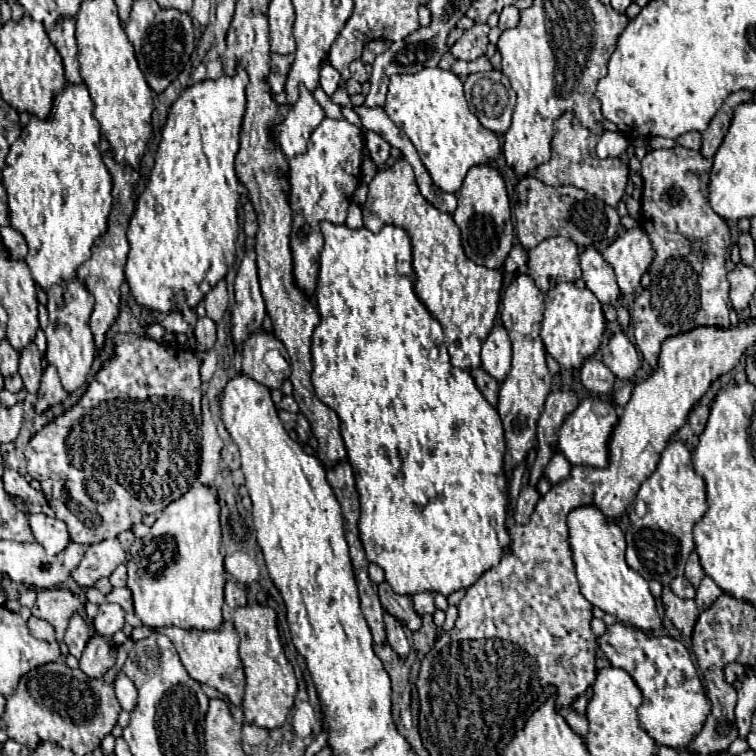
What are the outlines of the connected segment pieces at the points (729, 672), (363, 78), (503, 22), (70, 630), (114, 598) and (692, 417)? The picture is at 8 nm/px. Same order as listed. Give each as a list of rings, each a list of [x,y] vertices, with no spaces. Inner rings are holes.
[[[733,662],[733,664],[727,664],[727,666],[725,666],[725,680],[727,680],[729,684],[733,684],[735,680],[741,680],[743,676],[745,676],[745,666],[743,666],[743,664]]]
[[[355,60],[351,66],[349,66],[349,70],[351,70],[351,78],[353,80],[357,80],[357,82],[367,82],[369,80],[369,76],[367,76],[367,72],[365,72],[365,66],[363,66],[363,62],[361,60]]]
[[[505,6],[499,16],[499,28],[507,30],[507,28],[515,28],[517,24],[519,24],[519,10],[513,6]]]
[[[75,612],[75,614],[69,618],[69,626],[67,626],[67,630],[65,630],[65,644],[69,646],[69,652],[71,652],[75,658],[79,658],[89,638],[91,638],[91,634],[89,634],[87,622]]]
[[[113,588],[107,594],[107,602],[117,602],[125,608],[125,612],[133,612],[133,598],[131,598],[131,590],[129,588]]]
[[[697,406],[697,408],[691,410],[691,414],[689,414],[689,424],[691,424],[691,428],[693,428],[693,432],[695,432],[697,436],[705,430],[707,418],[709,418],[709,408],[707,408],[707,406]]]

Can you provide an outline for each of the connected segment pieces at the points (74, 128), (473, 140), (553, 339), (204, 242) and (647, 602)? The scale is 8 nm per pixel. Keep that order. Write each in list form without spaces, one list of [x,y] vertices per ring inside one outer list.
[[[83,82],[65,84],[65,88],[53,96],[51,114],[45,120],[33,114],[21,136],[11,144],[5,158],[7,166],[3,170],[3,186],[9,198],[11,226],[25,236],[29,246],[25,262],[31,268],[33,280],[43,290],[51,288],[53,284],[65,284],[65,280],[73,278],[77,268],[89,260],[97,236],[101,236],[101,232],[107,228],[113,180],[99,152],[99,136],[101,126],[93,116],[93,100],[87,86]]]
[[[439,66],[423,68],[415,74],[393,74],[389,78],[389,92],[387,92],[387,100],[385,100],[383,110],[413,142],[413,146],[417,148],[417,152],[419,152],[425,168],[429,170],[433,182],[443,192],[457,192],[471,166],[487,164],[487,162],[495,160],[497,154],[501,152],[497,136],[491,130],[483,128],[479,124],[479,120],[469,112],[469,106],[467,106],[467,100],[463,94],[463,82],[459,80],[459,76],[449,72],[449,70],[441,70]]]
[[[565,282],[547,292],[541,338],[545,350],[559,362],[561,368],[581,368],[581,364],[599,350],[605,326],[607,320],[601,304],[587,288],[577,288],[573,282]]]
[[[237,68],[235,76],[223,74],[217,80],[205,80],[189,86],[175,100],[163,126],[163,138],[155,154],[155,166],[149,182],[137,200],[135,212],[129,220],[127,238],[131,244],[127,258],[127,284],[135,302],[153,312],[183,312],[195,308],[205,294],[225,278],[235,262],[237,248],[237,174],[233,168],[239,150],[239,132],[245,114],[245,86],[249,76]]]
[[[579,506],[567,514],[569,528],[569,548],[573,554],[575,574],[581,586],[581,594],[603,612],[615,616],[619,622],[649,630],[661,628],[661,618],[657,614],[655,598],[649,592],[649,582],[637,574],[625,562],[625,536],[621,528],[611,522],[597,506]]]

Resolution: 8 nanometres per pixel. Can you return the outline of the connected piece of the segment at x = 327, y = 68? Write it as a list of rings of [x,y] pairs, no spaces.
[[[329,62],[323,64],[321,68],[321,88],[327,92],[327,96],[333,96],[333,92],[337,90],[341,82],[341,74],[337,68],[333,68]]]

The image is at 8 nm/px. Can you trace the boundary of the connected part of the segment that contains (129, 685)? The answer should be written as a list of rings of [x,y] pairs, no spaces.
[[[125,674],[117,676],[115,694],[117,694],[117,700],[125,712],[131,712],[137,706],[137,688]]]

